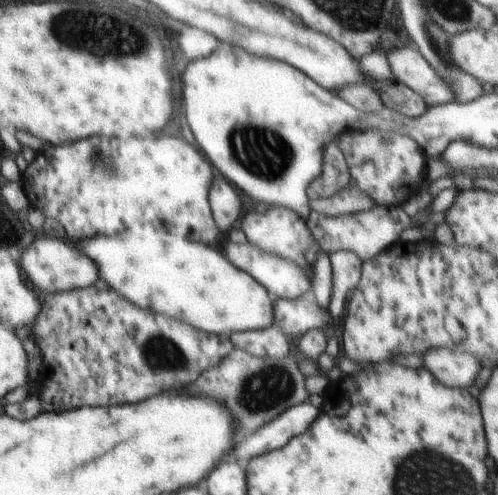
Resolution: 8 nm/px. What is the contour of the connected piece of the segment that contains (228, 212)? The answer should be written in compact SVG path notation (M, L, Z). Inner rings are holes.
M214 172L210 185L209 198L211 200L209 202L214 222L224 234L231 229L241 210L241 200L231 185L221 175Z

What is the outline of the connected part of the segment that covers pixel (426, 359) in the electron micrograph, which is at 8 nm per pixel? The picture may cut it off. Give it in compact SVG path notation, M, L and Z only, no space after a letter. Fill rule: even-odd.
M447 348L429 350L423 356L423 366L443 382L443 386L465 388L475 380L479 364L475 356L465 352L451 352Z

